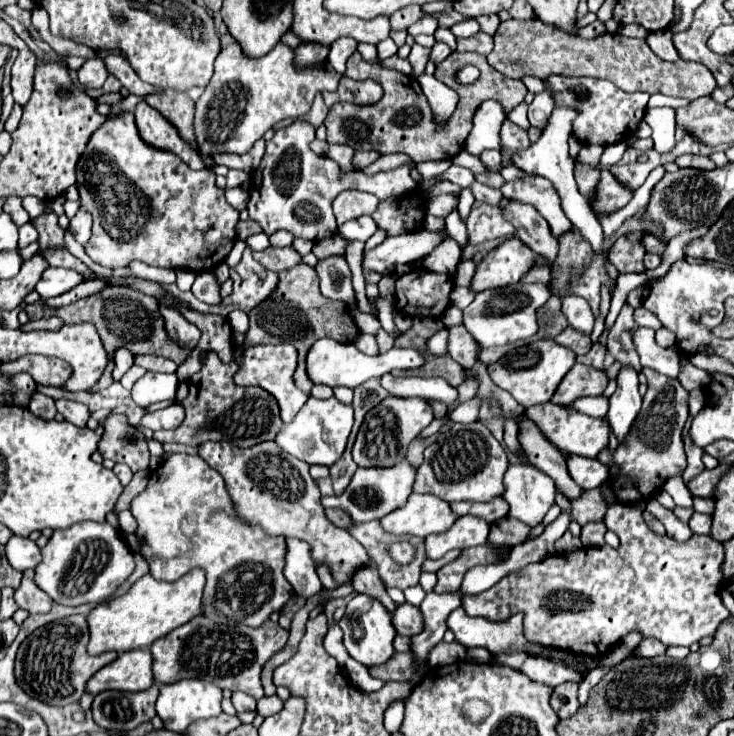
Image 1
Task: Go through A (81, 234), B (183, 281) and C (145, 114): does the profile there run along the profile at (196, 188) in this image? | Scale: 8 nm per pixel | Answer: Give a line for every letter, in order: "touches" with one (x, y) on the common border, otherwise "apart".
A: touches (91, 225)
B: touches (187, 269)
C: touches (163, 149)

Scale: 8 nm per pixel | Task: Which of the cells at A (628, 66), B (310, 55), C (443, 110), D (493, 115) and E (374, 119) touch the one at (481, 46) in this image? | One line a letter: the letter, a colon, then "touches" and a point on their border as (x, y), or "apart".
A: touches (493, 46)
B: apart
C: apart
D: apart
E: touches (471, 52)

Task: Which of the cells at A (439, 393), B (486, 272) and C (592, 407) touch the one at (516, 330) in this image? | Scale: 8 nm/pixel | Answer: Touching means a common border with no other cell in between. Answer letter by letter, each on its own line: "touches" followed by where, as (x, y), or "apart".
A: apart
B: touches (498, 287)
C: apart

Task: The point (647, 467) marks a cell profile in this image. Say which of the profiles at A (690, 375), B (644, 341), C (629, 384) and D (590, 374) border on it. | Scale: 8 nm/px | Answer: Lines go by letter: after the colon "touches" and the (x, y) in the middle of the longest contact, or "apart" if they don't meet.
A: touches (682, 385)
B: touches (660, 372)
C: touches (633, 423)
D: apart

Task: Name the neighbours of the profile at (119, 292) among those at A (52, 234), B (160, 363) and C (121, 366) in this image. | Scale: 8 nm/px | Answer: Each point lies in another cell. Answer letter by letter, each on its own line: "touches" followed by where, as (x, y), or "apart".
A: apart
B: touches (158, 355)
C: touches (113, 359)

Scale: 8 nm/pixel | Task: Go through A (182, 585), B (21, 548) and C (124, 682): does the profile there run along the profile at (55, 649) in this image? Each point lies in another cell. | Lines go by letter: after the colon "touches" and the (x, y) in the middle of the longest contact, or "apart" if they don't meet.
A: touches (88, 642)
B: apart
C: touches (100, 669)

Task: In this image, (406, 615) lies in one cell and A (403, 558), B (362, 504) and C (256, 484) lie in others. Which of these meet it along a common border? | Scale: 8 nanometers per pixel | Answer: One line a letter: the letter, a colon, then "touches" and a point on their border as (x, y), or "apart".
A: apart
B: apart
C: apart

